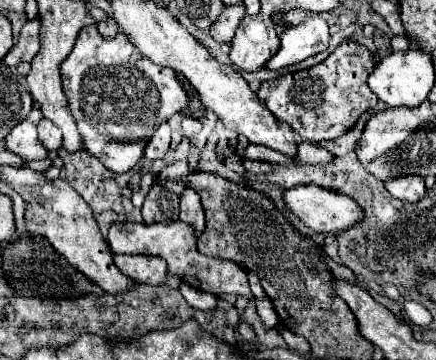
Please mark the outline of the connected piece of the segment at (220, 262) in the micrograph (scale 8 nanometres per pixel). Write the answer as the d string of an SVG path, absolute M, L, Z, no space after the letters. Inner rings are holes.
M176 221L176 223L158 223L158 225L144 225L144 223L114 223L108 233L108 243L112 253L124 253L124 255L158 255L168 263L168 269L176 273L186 285L198 291L206 291L212 295L244 295L247 299L256 301L258 315L262 319L265 327L275 328L280 322L272 301L268 297L257 299L250 293L246 271L228 259L218 259L218 257L206 257L196 249L196 243L200 239L200 233L194 233L194 227Z

